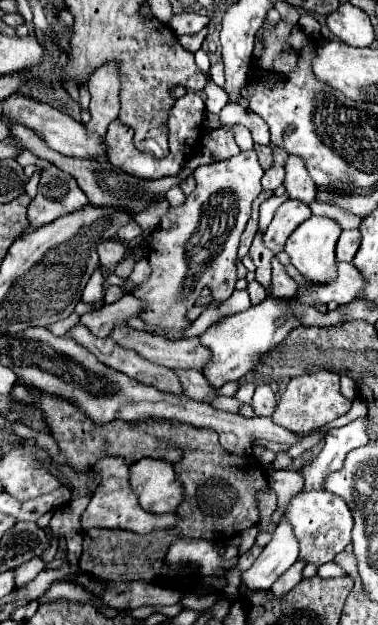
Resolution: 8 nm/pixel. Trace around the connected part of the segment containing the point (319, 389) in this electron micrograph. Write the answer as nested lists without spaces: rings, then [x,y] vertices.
[[[318,371],[318,373],[310,373],[310,375],[302,375],[302,377],[294,377],[290,379],[286,391],[282,393],[282,399],[272,415],[274,423],[282,425],[284,429],[298,433],[298,435],[306,435],[314,429],[324,427],[326,423],[334,421],[336,417],[348,413],[350,409],[350,401],[340,393],[340,383],[338,383],[340,375],[338,373],[330,373],[330,371]]]

